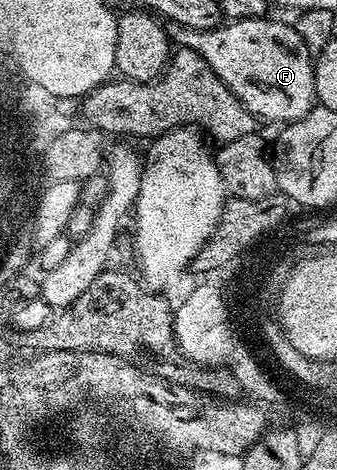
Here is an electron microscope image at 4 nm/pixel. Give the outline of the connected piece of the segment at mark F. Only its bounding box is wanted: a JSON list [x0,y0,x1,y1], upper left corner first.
[165,18,317,122]

